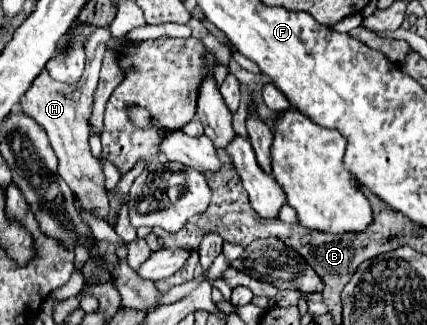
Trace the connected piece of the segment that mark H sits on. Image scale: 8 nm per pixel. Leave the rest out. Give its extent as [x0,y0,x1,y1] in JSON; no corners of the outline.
[21,28,111,218]

